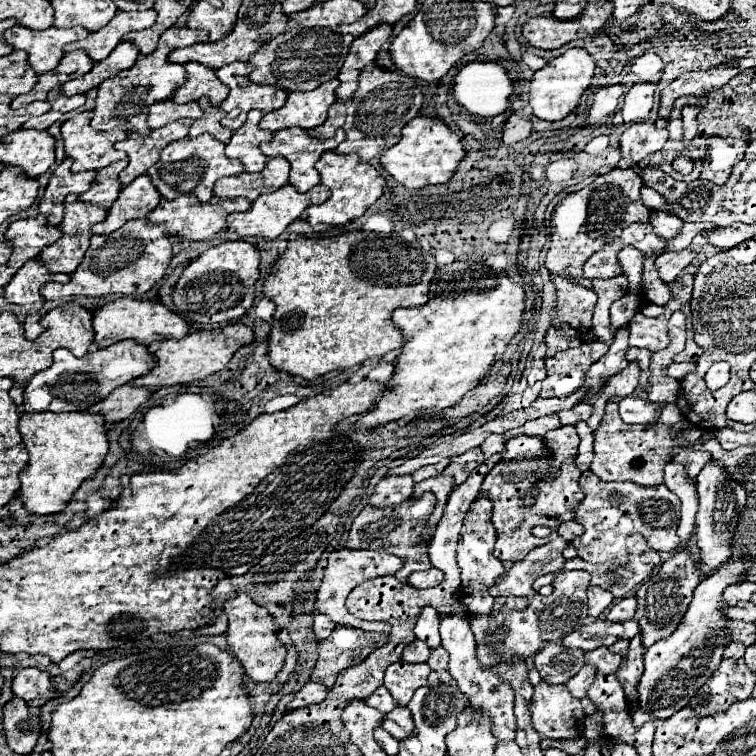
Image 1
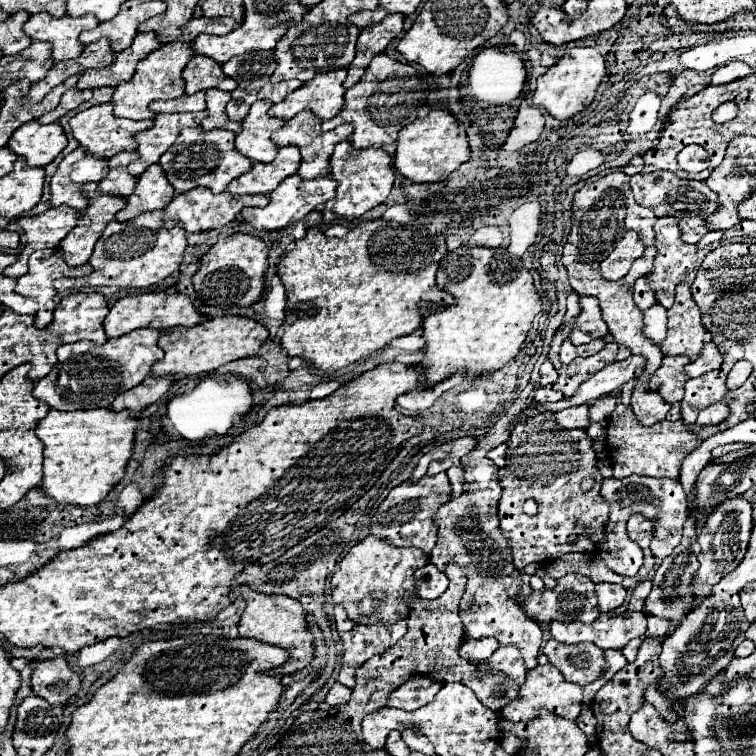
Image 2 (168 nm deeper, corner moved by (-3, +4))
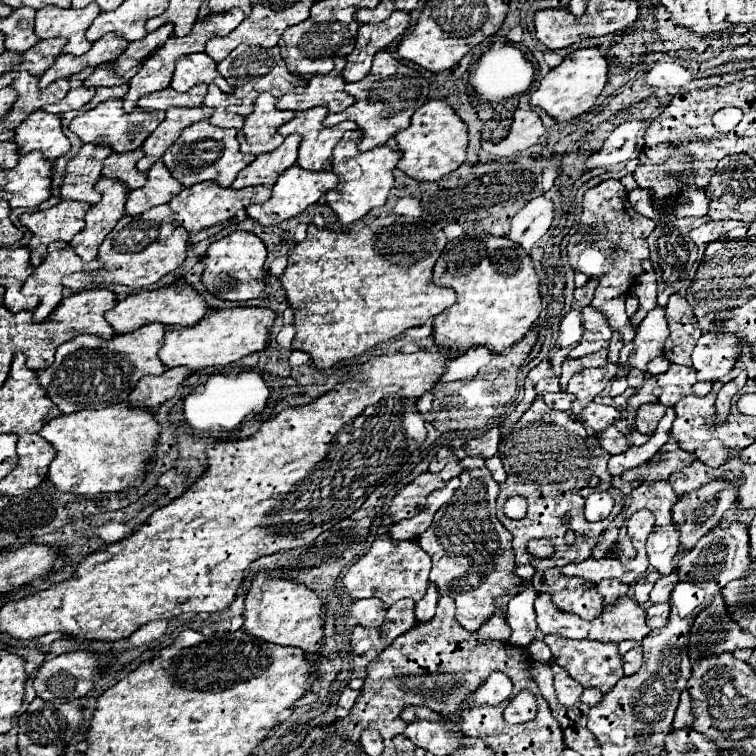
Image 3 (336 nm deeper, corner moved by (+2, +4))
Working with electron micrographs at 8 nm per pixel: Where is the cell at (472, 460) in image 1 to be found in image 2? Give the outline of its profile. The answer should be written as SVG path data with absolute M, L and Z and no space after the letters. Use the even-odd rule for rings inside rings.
M454 466L454 468L448 468L446 470L446 474L448 474L448 480L450 480L450 484L452 484L452 494L454 496L458 496L458 494L462 494L462 486L464 486L464 467Z

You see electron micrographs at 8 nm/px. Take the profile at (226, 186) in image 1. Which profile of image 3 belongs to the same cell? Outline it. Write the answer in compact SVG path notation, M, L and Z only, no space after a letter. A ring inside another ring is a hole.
M293 134L293 136L287 136L277 150L259 154L245 170L241 170L241 174L235 178L231 188L239 190L247 186L257 186L257 184L273 186L281 176L281 172L295 164L299 144L301 144L301 136Z

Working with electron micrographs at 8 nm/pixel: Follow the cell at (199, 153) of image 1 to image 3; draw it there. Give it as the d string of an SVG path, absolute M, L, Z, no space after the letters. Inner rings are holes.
M203 120L185 128L179 140L163 154L161 160L169 168L173 178L177 178L183 186L193 186L205 180L215 180L219 186L231 186L237 174L255 160L253 154L241 154L235 136L235 128L219 128Z

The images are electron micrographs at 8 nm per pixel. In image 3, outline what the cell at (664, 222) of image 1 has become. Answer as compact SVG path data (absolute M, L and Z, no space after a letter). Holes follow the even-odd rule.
M727 220L727 222L707 222L699 228L695 228L691 232L691 240L697 244L697 246L703 246L703 244L709 244L713 240L719 240L723 234L727 234L729 230L737 228L737 226L743 226L743 222L737 222L737 220Z

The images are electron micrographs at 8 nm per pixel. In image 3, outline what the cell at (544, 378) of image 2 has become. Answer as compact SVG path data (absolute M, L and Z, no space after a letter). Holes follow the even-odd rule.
M552 377L552 378L545 378L538 382L535 388L537 394L542 393L543 391L556 393L559 392L560 389L560 383L559 378Z

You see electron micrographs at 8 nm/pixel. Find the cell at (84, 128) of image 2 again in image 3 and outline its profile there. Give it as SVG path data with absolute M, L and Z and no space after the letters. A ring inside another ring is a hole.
M109 98L109 100L101 102L101 104L97 104L93 110L87 110L87 112L79 114L77 118L73 118L69 130L75 132L83 142L95 142L97 138L105 136L107 138L107 146L111 146L113 152L129 152L129 150L141 148L143 142L147 140L147 136L153 134L155 128L163 120L165 120L165 112L163 110L145 112L141 108L135 108L133 112L125 112L121 98Z

